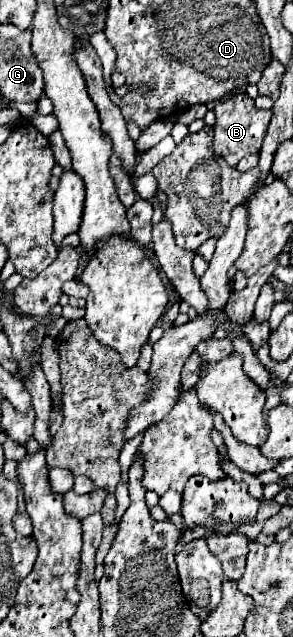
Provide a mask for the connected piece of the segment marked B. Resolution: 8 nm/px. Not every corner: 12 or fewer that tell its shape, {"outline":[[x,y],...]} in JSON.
{"outline":[[238,93],[214,107],[214,155],[260,151],[272,113]]}

